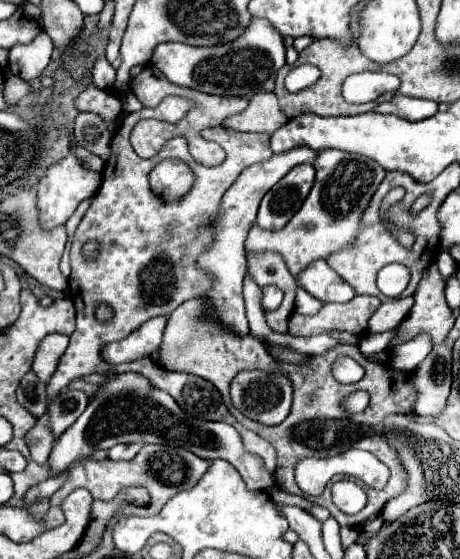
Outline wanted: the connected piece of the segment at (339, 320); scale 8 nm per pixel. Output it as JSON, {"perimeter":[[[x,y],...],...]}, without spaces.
{"perimeter":[[[356,295],[344,307],[336,303],[324,303],[316,315],[292,313],[288,321],[288,333],[310,337],[310,335],[340,330],[360,337],[366,333],[368,319],[378,307],[380,307],[380,299],[366,295]]]}

